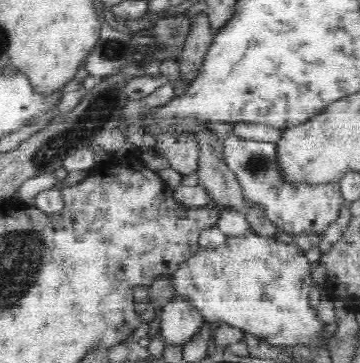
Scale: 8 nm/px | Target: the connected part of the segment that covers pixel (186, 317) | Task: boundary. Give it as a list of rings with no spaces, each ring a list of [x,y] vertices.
[[[173,298],[160,317],[160,336],[165,347],[187,344],[207,322],[189,301]]]

